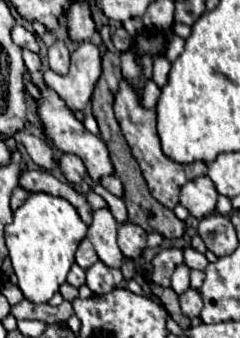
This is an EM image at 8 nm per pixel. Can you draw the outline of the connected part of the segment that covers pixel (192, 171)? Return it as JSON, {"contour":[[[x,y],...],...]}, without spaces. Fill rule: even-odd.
{"contour":[[[127,80],[119,82],[119,92],[115,94],[115,102],[117,102],[117,110],[115,116],[121,124],[121,132],[127,140],[127,144],[131,146],[133,158],[137,160],[137,164],[141,166],[141,172],[147,180],[147,186],[151,190],[151,194],[167,208],[175,208],[179,202],[179,192],[181,186],[197,176],[205,176],[207,174],[207,164],[205,162],[191,162],[191,164],[179,164],[173,162],[169,156],[165,156],[163,148],[161,148],[161,140],[157,134],[157,114],[155,110],[147,110],[141,104],[141,90],[137,86],[133,86]]]}

